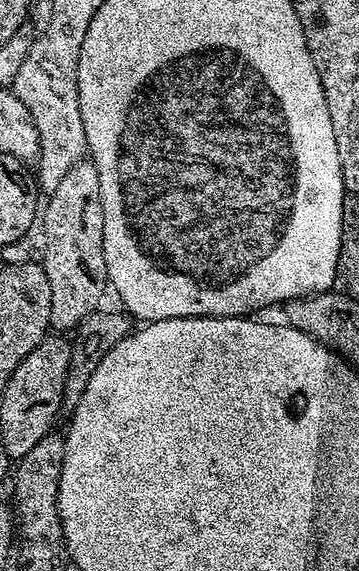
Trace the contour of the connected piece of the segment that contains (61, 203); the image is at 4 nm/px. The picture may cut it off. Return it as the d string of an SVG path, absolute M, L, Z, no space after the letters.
M93 165L76 166L60 181L55 191L49 192L44 210L41 212L41 222L46 224L48 245L42 250L40 262L48 273L52 285L52 313L50 326L55 332L70 333L78 324L85 323L88 316L103 306L102 293L107 290L106 262L104 261L104 209L100 197L100 177Z

